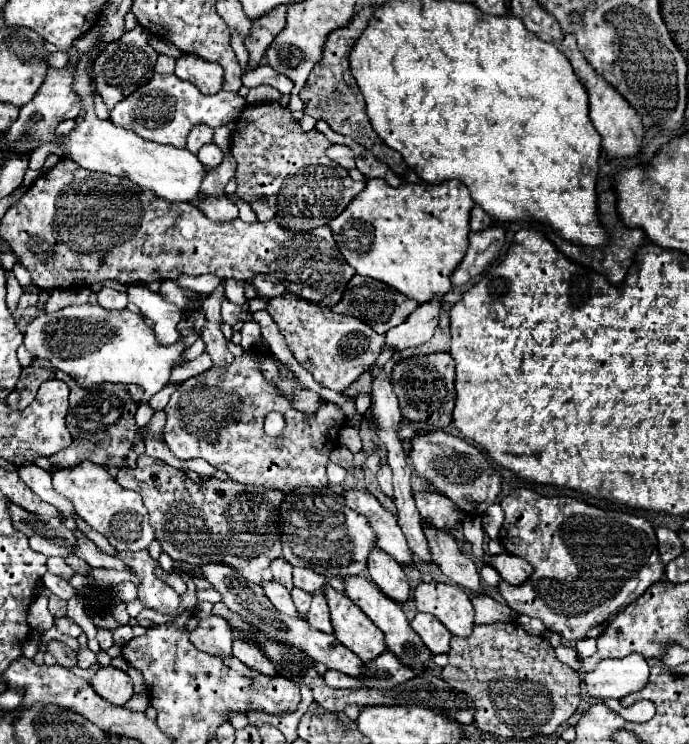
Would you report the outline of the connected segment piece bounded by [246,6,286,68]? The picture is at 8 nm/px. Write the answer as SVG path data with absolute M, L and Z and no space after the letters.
M276 6L274 10L270 10L270 14L264 14L262 18L252 22L250 42L246 42L246 50L250 56L248 68L256 68L262 64L264 50L270 46L278 30L284 28L284 24L286 24L286 6Z

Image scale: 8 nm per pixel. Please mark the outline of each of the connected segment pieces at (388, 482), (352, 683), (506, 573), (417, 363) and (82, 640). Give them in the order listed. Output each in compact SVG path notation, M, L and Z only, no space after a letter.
M384 460L384 466L378 470L376 478L378 478L378 484L380 484L382 492L384 492L388 498L394 500L394 492L392 492L392 470L390 470L390 466L386 466L386 460Z
M328 670L328 672L324 674L324 680L326 680L326 684L328 684L330 688L358 688L356 678L346 676L346 674L342 674L342 672L336 672L336 670Z
M508 552L492 556L490 566L496 568L500 572L502 580L512 586L520 586L520 582L526 582L526 578L532 574L532 566L526 564L526 560L510 556Z
M434 352L426 356L412 356L400 360L392 368L392 386L400 402L402 418L410 422L424 422L432 428L446 428L452 422L456 390L454 390L454 358L448 352Z
M85 633L78 638L78 642L80 645L80 650L76 652L76 656L78 656L78 666L80 666L80 668L90 668L92 664L96 664L96 654L88 648L88 639Z

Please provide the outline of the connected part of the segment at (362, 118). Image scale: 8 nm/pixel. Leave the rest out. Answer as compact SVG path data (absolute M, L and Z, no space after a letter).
M374 6L370 8L362 8L348 26L342 26L340 30L334 30L328 34L326 42L324 42L324 50L322 50L322 58L314 64L314 70L310 72L304 88L300 90L300 98L304 102L304 114L310 114L316 120L324 120L328 122L328 126L344 136L350 136L354 142L358 142L360 146L364 146L366 150L370 150L374 154L374 158L380 158L380 162L388 164L402 180L406 178L406 162L402 160L402 156L392 150L390 146L386 146L380 136L372 130L370 122L368 122L368 114L366 114L366 104L364 104L364 96L350 72L350 64L348 64L348 54L350 54L350 46L352 42L362 34L362 30L368 24L368 18L372 16Z

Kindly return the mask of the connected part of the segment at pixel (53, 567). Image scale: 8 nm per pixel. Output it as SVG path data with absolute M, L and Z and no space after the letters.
M48 558L48 570L64 580L70 580L74 576L74 570L62 558Z

